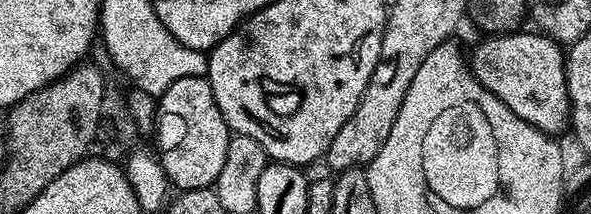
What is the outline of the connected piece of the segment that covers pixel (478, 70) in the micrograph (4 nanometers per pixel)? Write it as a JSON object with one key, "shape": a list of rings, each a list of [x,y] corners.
{"shape":[[[520,29],[483,37],[487,39],[469,51],[469,66],[476,81],[513,109],[521,121],[555,137],[558,131],[566,132],[571,122],[565,51],[549,36],[531,31]]]}

